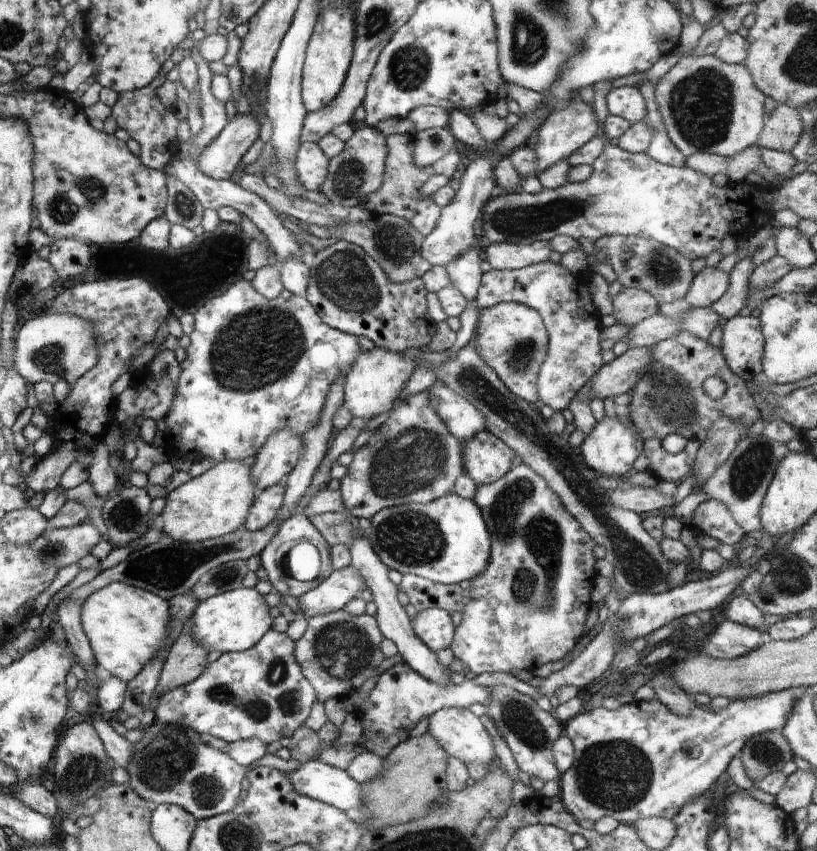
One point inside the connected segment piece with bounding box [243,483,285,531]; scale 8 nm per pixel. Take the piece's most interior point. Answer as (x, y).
(262, 512)

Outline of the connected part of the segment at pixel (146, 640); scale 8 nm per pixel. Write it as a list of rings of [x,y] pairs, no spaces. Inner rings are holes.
[[[113,582],[95,590],[83,602],[81,625],[90,641],[96,664],[125,683],[132,681],[167,643],[169,610],[169,601],[123,582]]]

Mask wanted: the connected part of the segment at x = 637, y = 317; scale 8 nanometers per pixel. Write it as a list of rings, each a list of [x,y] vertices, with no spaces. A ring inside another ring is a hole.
[[[626,287],[612,298],[612,302],[612,314],[617,318],[617,322],[632,327],[658,313],[660,305],[649,292]]]

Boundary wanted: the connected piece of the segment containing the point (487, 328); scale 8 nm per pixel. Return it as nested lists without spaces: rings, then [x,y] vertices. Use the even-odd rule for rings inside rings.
[[[501,302],[480,310],[472,345],[480,358],[500,377],[508,390],[534,404],[539,398],[537,378],[547,356],[549,336],[542,317],[532,308],[515,302]]]

